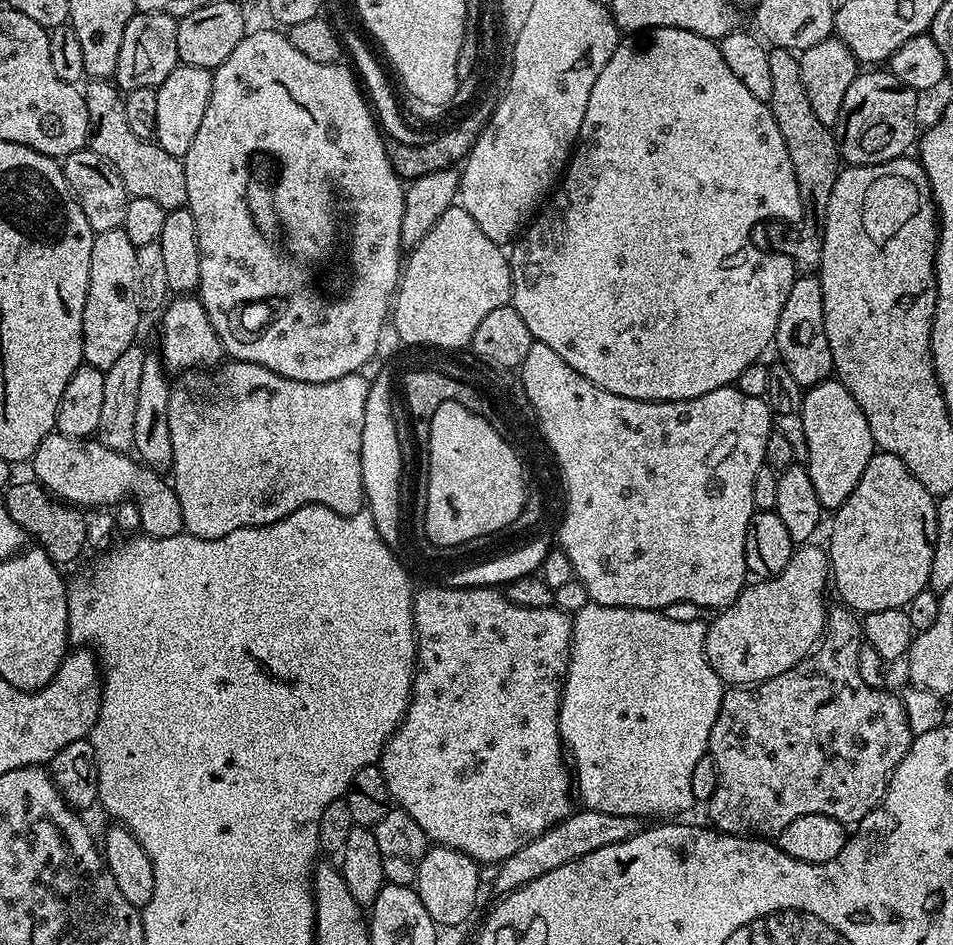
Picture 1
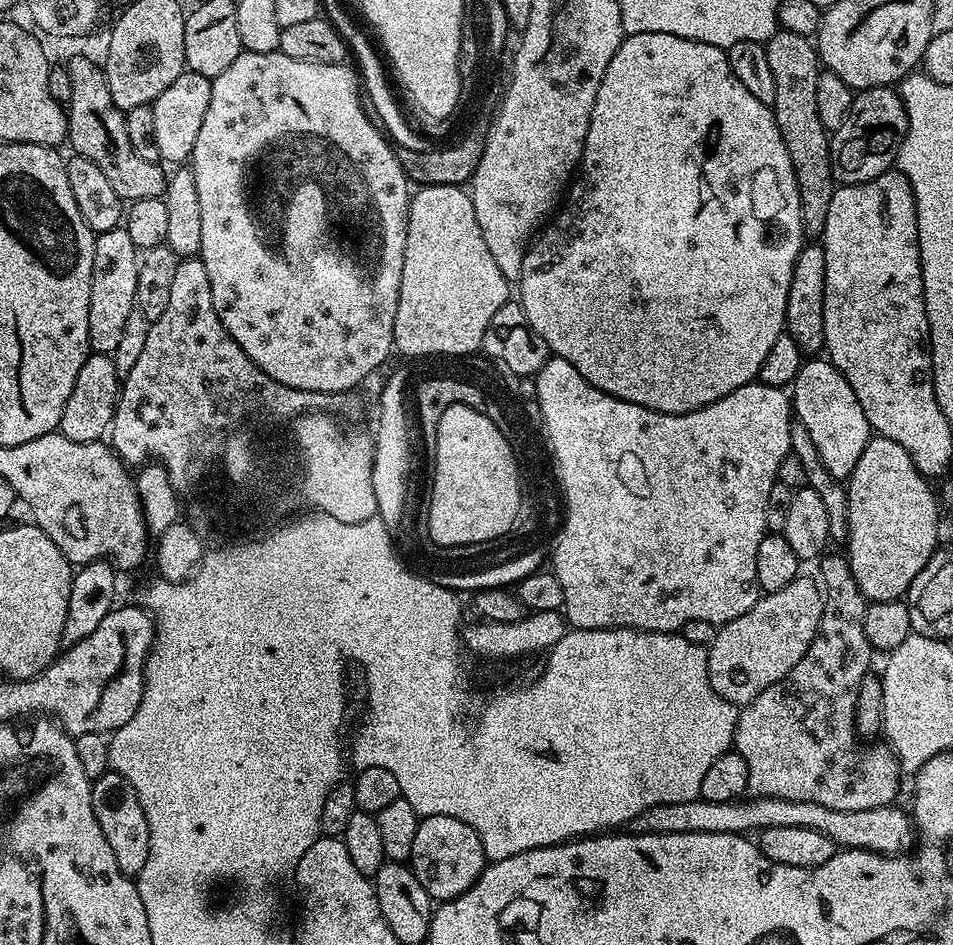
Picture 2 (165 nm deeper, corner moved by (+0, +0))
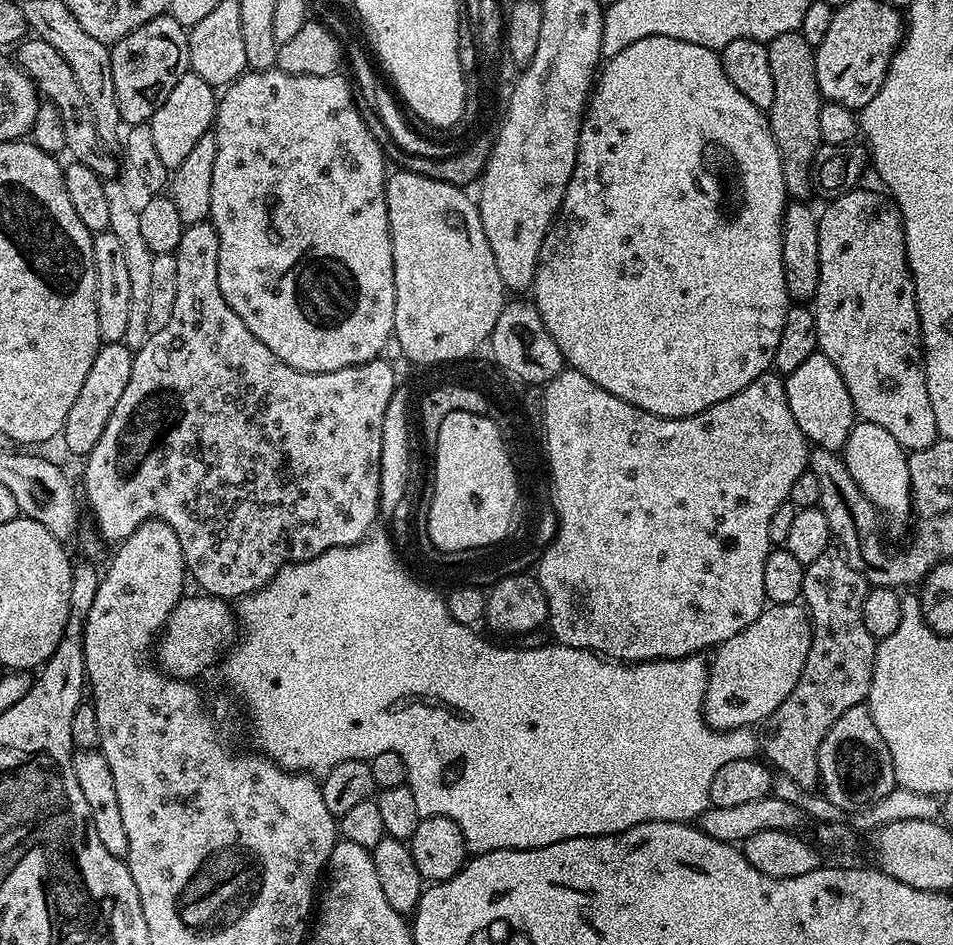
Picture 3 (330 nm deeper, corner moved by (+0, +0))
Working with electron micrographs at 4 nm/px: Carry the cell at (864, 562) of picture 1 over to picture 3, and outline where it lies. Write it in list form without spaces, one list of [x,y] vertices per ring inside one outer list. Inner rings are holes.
[[[860,420],[853,424],[842,449],[842,459],[850,478],[870,498],[881,517],[892,520],[909,519],[912,510],[912,487],[908,469],[908,452],[896,439],[894,434],[874,426],[874,422]]]

